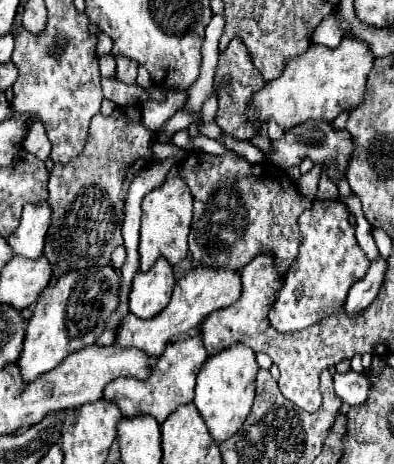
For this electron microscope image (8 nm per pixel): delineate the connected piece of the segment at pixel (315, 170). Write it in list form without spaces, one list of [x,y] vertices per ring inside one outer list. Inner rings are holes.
[[[315,162],[313,168],[311,168],[307,174],[303,174],[303,176],[299,178],[299,190],[301,190],[303,196],[307,196],[307,198],[315,198],[317,182],[319,182],[319,174],[321,174],[321,166]]]

